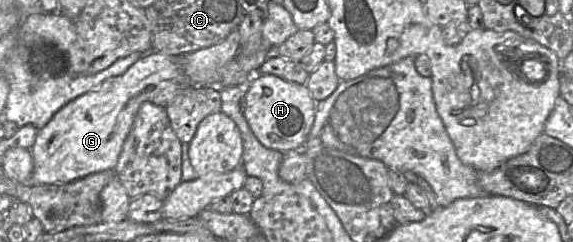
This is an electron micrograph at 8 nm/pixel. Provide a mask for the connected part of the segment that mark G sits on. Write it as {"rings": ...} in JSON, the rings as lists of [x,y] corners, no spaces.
{"rings":[[[154,51],[143,54],[124,74],[106,79],[99,87],[61,108],[44,128],[38,130],[35,143],[30,149],[34,160],[33,173],[30,183],[24,185],[66,184],[91,174],[114,170],[141,104],[151,102],[166,107],[179,91],[192,86],[176,57]]]}

